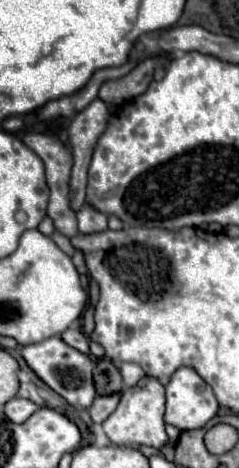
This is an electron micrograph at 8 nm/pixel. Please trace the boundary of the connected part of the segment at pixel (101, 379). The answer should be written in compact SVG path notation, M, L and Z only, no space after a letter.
M101 358L99 362L95 362L93 372L95 372L93 380L95 380L97 394L113 394L121 390L121 384L123 384L121 372L109 358Z

